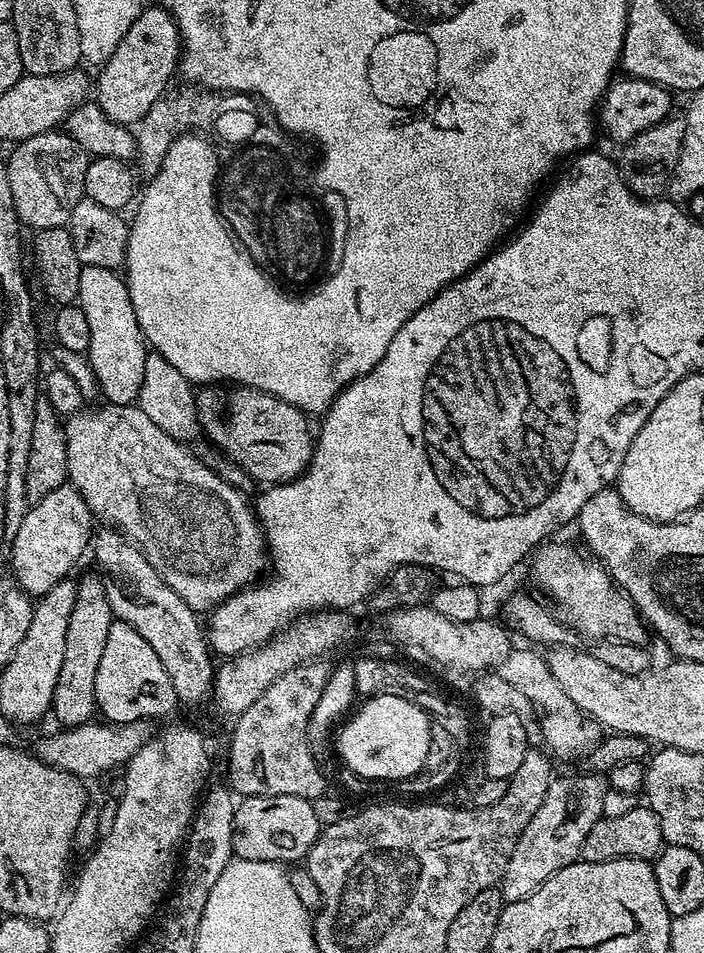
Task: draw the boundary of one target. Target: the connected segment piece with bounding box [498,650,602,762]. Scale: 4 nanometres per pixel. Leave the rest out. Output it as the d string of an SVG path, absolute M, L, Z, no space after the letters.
M513 652L503 660L498 666L498 675L506 678L514 686L518 686L521 694L526 694L526 698L532 703L533 709L544 711L544 716L548 719L548 733L544 736L543 751L547 752L553 761L576 760L579 756L587 757L592 749L600 743L602 739L602 729L591 716L585 716L570 698L566 698L566 693L562 691L562 686L558 686L554 674L548 668L547 659L536 652Z

